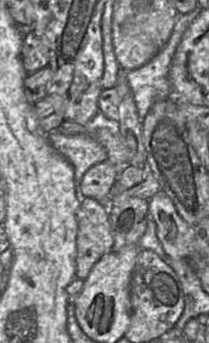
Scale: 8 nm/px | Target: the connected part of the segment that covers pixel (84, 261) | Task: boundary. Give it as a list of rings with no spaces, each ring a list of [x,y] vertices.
[[[83,198],[77,209],[76,277],[85,280],[94,264],[115,249],[109,210],[105,203]]]

